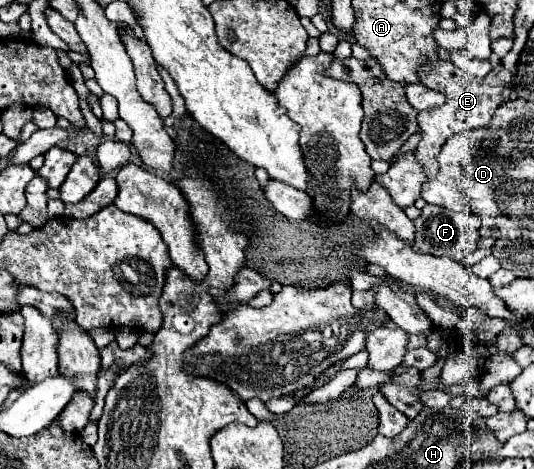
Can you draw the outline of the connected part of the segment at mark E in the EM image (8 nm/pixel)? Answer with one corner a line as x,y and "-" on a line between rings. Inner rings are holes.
434,61
428,63
426,67
418,69
420,75
420,83
424,83
430,89
442,91
446,95
446,103
442,107
430,109
430,111
422,111
418,115
418,125
422,129
422,141
418,143
416,149
416,157
418,161
424,165
424,171
428,177
434,177
438,173
438,163
436,163
436,155
440,153
440,147
444,145
444,141
450,135
480,127
480,125
488,125
496,107
502,105
504,101
508,101
510,91
512,91
512,73
504,67
494,67
484,79
478,77
468,77
462,73
460,67
456,67
450,61

